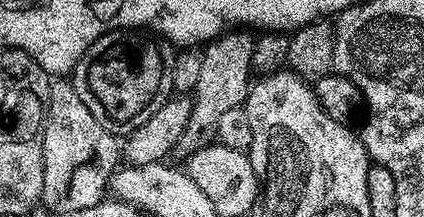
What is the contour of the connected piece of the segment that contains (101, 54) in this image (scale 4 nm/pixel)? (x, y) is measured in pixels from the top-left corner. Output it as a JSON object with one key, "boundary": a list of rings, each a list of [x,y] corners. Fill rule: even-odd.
{"boundary":[[[116,29],[101,35],[87,48],[83,58],[74,67],[73,84],[77,95],[81,95],[81,103],[85,103],[89,111],[93,111],[93,119],[97,119],[101,127],[116,135],[129,134],[137,127],[141,127],[141,123],[148,121],[175,93],[173,67],[176,52],[176,46],[166,37],[148,35],[143,31]]]}

